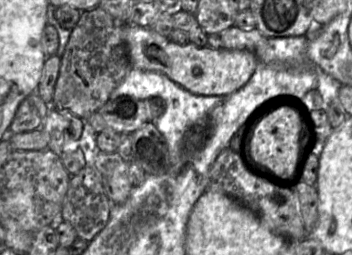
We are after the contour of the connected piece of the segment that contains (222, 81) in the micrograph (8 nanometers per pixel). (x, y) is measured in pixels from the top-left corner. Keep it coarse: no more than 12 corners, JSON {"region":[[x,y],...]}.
{"region":[[125,25],[130,67],[228,95],[260,65],[248,50],[179,45]]}

